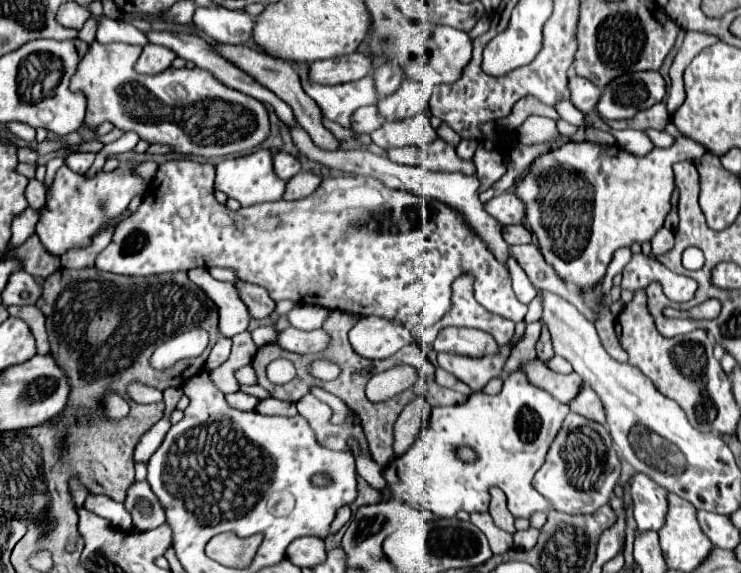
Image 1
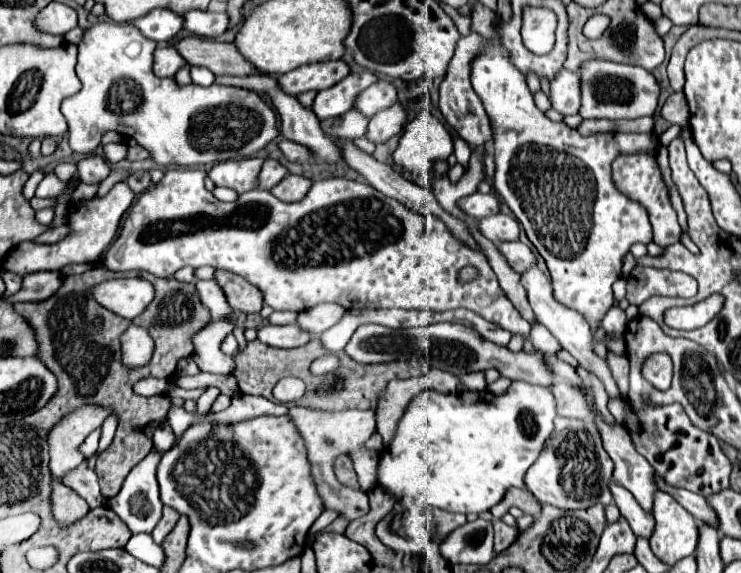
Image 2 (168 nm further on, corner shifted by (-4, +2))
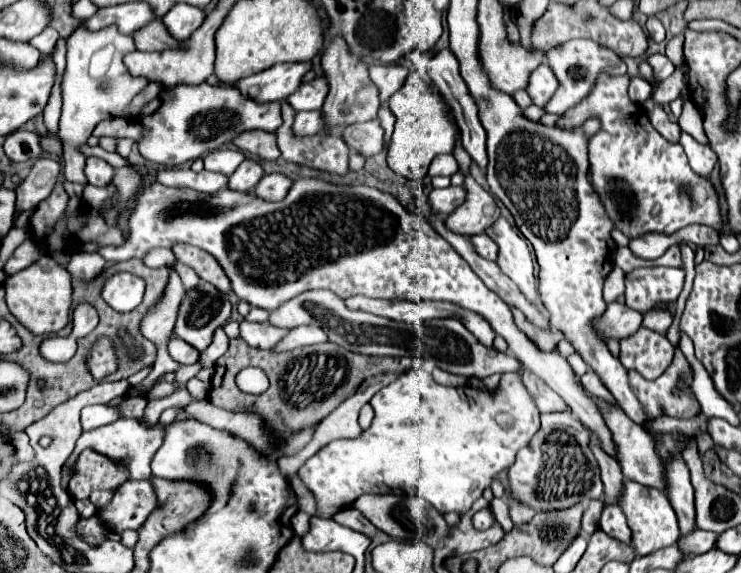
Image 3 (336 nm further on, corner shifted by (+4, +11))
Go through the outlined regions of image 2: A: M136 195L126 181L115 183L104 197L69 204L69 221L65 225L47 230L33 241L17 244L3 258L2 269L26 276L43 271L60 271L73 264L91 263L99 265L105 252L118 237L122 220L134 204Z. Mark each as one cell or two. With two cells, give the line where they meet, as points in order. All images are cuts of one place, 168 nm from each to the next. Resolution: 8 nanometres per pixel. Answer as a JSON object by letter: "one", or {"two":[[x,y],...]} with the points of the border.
{"A":{"two":[[68,223],[68,233],[55,242],[45,244],[33,241]]}}

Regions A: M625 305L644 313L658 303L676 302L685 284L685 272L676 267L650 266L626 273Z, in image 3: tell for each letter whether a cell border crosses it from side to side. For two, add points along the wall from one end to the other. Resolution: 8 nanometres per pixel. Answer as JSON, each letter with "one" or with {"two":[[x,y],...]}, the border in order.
{"A":"one"}

